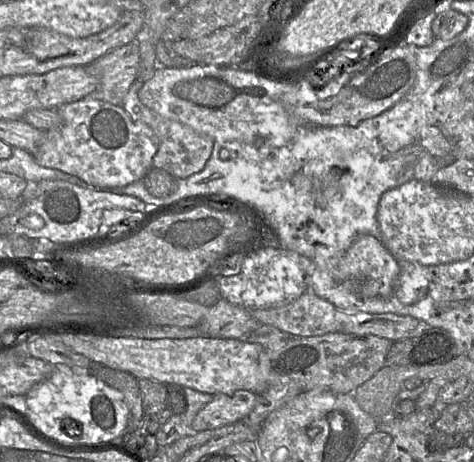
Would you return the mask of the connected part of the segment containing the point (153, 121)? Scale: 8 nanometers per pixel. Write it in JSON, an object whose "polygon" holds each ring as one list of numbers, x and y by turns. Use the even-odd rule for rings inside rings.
{"polygon":[[137,77,126,94,122,106,133,119,151,127,158,137,159,146,153,157,153,167,163,169,177,179,184,179,200,172,212,155,213,140,183,123,165,118,152,111,141,102,138,96,139,89,140,83]]}

